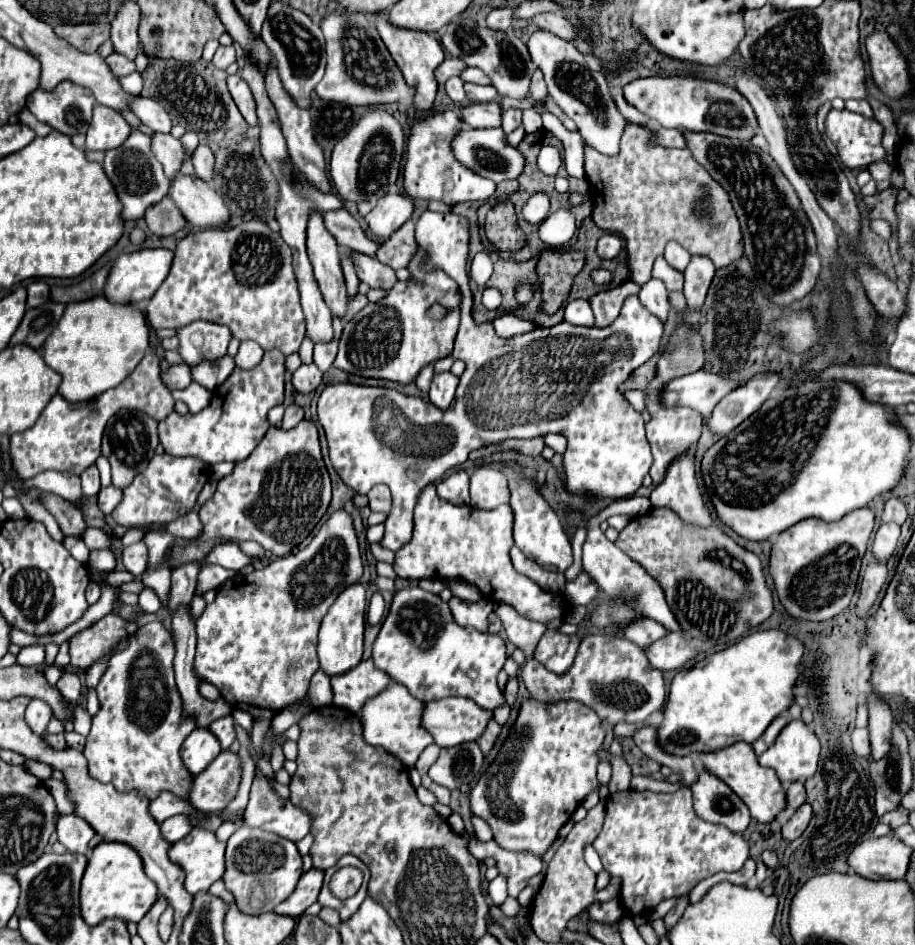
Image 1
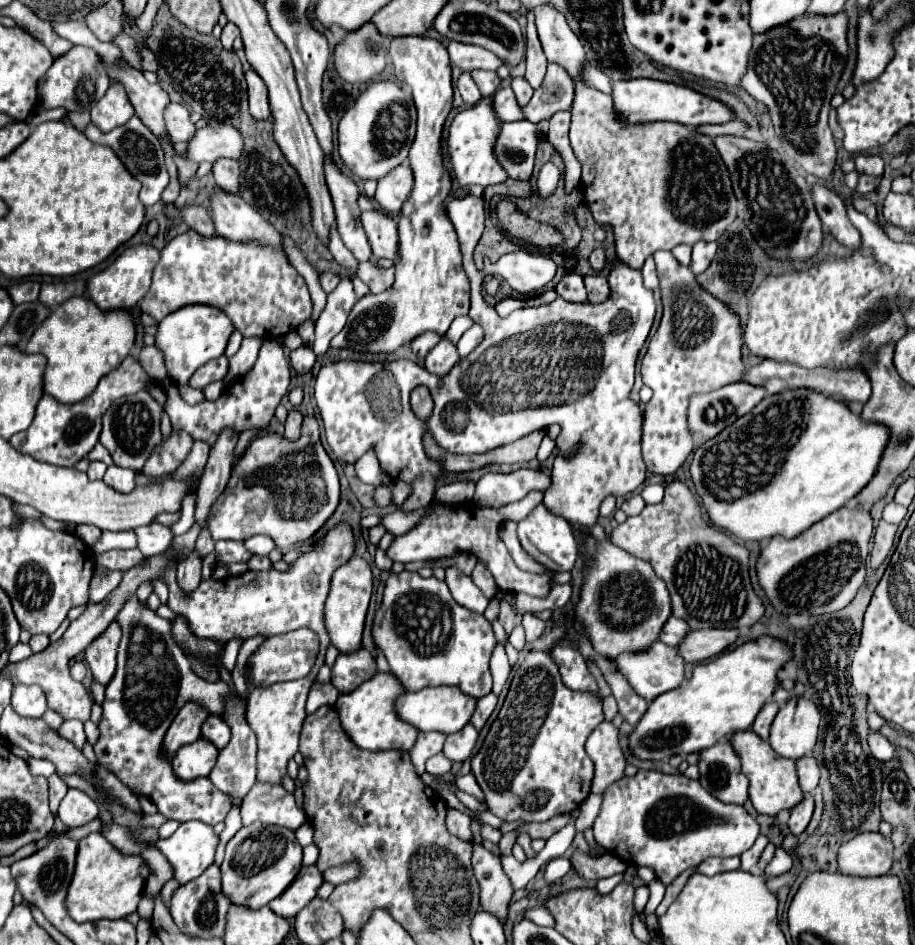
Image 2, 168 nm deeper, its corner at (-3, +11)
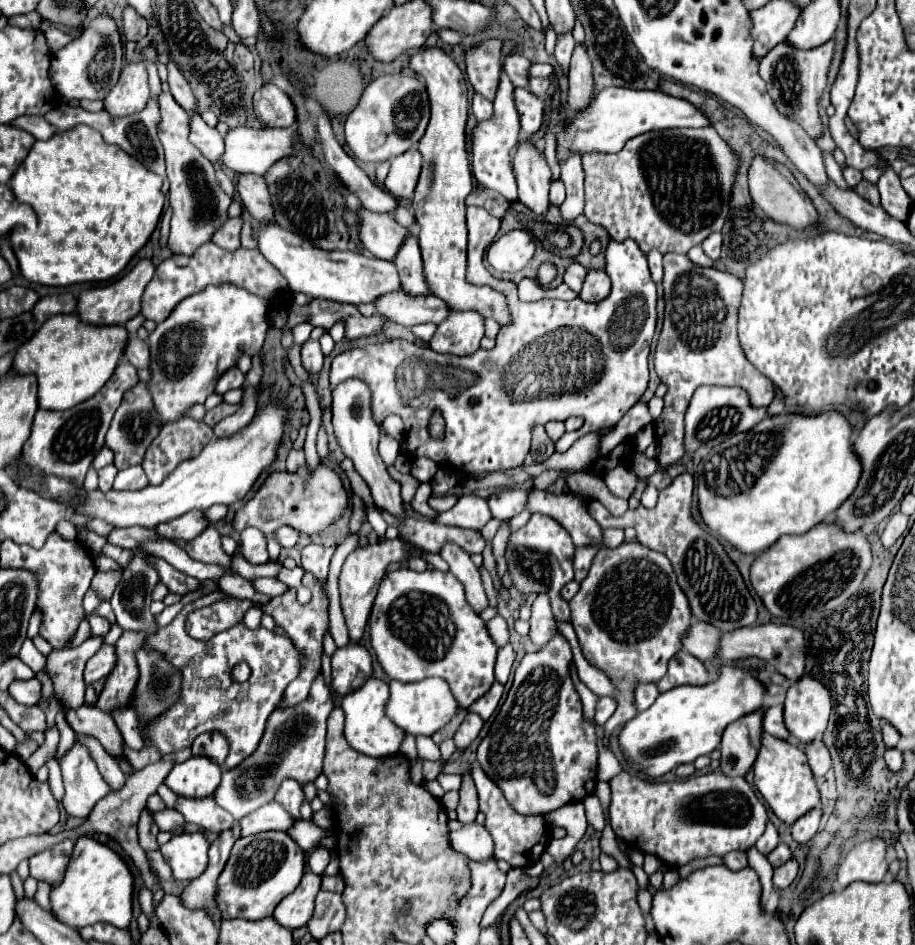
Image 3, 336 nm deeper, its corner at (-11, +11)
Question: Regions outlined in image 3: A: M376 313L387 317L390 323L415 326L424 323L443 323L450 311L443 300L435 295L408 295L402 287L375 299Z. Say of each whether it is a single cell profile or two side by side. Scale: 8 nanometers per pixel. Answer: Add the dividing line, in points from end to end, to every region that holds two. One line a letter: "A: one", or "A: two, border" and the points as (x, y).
A: one

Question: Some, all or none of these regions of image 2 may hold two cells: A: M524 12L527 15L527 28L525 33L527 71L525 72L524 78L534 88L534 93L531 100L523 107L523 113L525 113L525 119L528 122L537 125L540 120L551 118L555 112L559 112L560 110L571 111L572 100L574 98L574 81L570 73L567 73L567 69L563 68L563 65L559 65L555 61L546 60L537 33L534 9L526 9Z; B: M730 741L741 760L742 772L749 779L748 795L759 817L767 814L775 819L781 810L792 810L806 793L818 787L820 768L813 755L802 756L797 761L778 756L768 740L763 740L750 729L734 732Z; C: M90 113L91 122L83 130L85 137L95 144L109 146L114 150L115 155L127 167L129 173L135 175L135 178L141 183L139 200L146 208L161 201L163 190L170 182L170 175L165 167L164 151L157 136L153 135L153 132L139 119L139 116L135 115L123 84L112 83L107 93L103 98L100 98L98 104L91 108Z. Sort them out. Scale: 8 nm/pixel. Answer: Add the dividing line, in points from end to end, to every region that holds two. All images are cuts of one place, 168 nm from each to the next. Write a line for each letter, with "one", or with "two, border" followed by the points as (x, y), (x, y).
A: two, border (548, 61), (543, 79), (534, 89)
B: two, border (796, 761), (795, 771), (798, 786), (804, 794)
C: two, border (134, 115), (109, 131), (102, 131), (91, 122)

